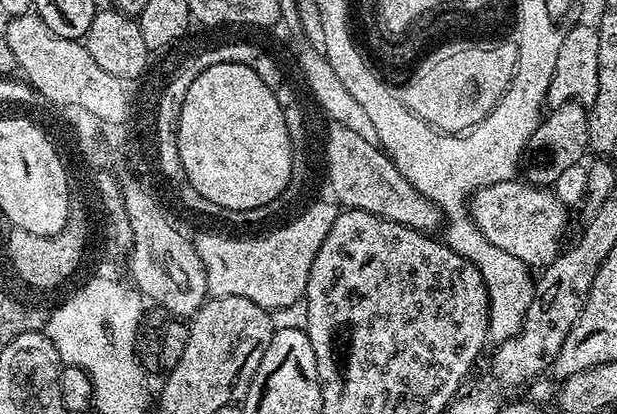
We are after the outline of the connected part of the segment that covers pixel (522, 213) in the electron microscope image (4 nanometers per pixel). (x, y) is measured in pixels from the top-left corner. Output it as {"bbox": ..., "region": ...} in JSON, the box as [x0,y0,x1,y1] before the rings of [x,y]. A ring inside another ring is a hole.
{"bbox":[469,178,567,270],"region":[[[519,178],[497,182],[475,192],[469,201],[469,215],[477,230],[481,230],[481,234],[485,234],[485,238],[493,242],[497,250],[505,250],[513,254],[513,258],[521,258],[521,262],[525,262],[528,269],[542,270],[559,257],[564,247],[563,235],[567,232],[567,208],[551,192],[554,191],[550,187],[529,184]]]}

